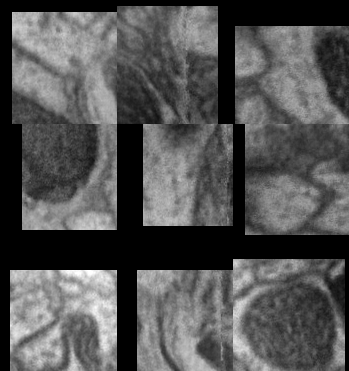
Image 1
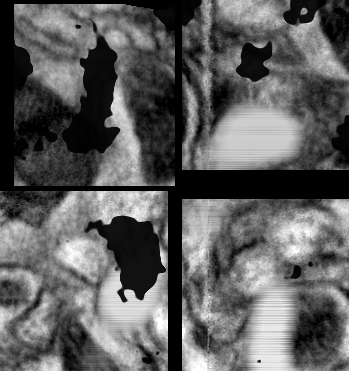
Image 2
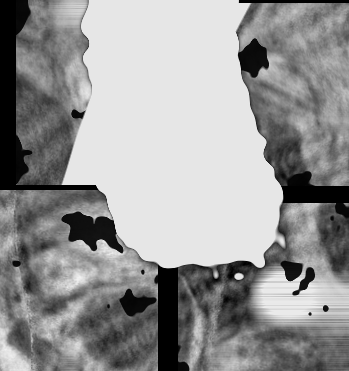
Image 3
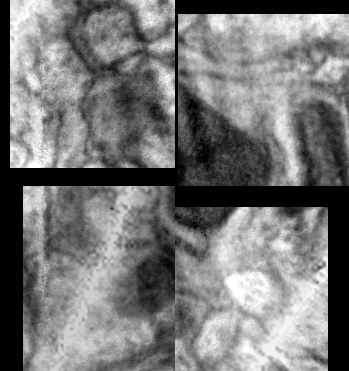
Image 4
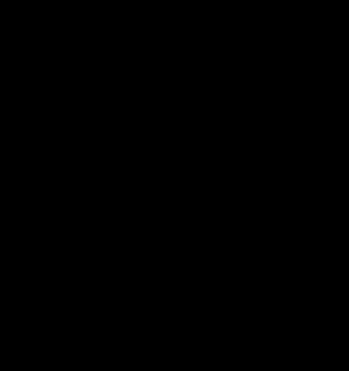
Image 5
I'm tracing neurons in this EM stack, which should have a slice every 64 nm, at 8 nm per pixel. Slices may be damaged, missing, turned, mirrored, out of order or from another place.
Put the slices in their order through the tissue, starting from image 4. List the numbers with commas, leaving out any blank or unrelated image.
4, 2, 3, 1

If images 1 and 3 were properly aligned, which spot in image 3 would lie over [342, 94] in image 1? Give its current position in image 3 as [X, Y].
[348, 273]

